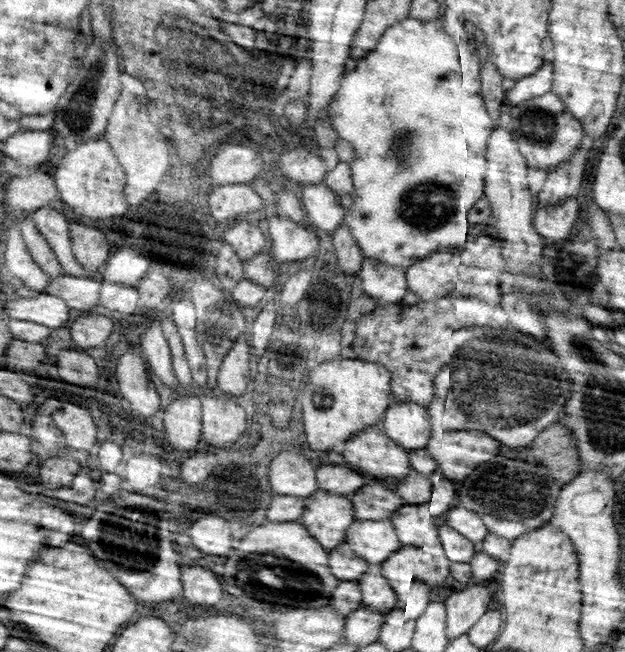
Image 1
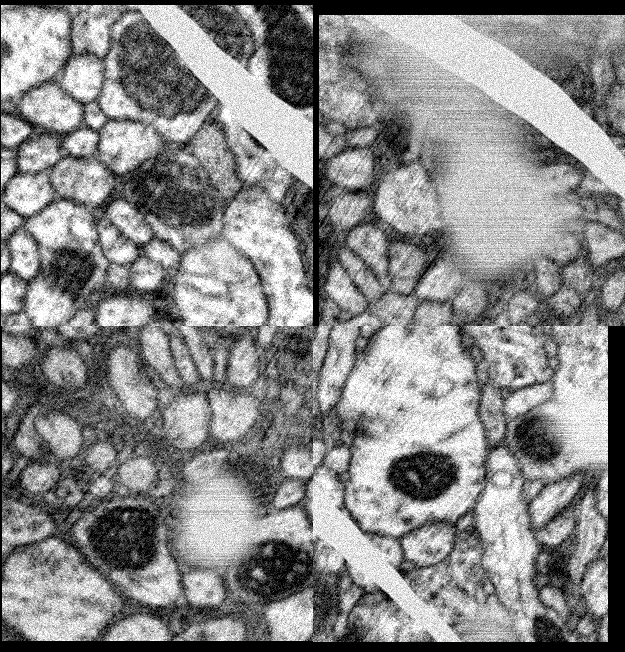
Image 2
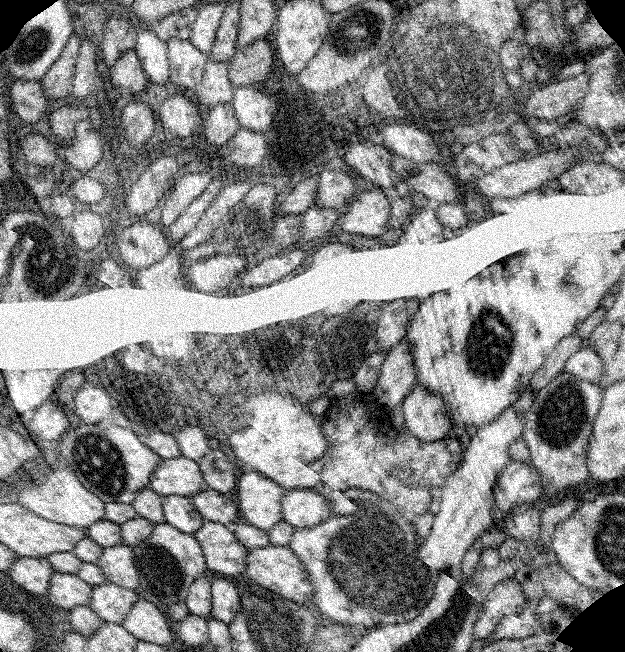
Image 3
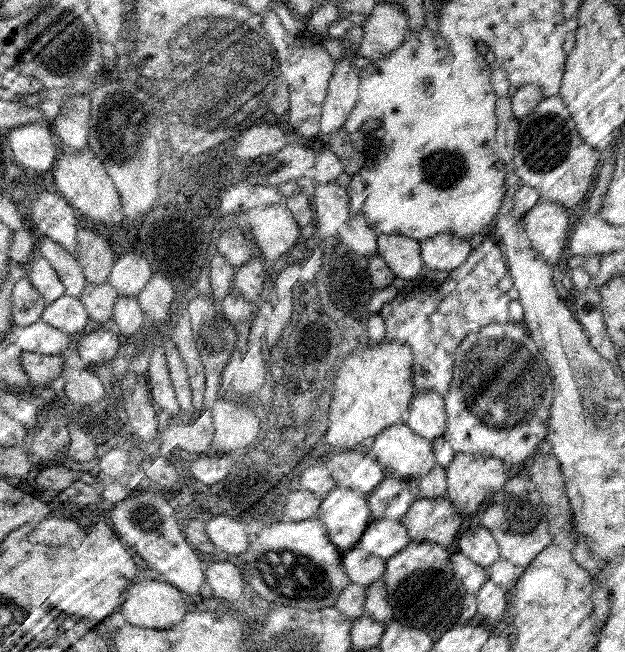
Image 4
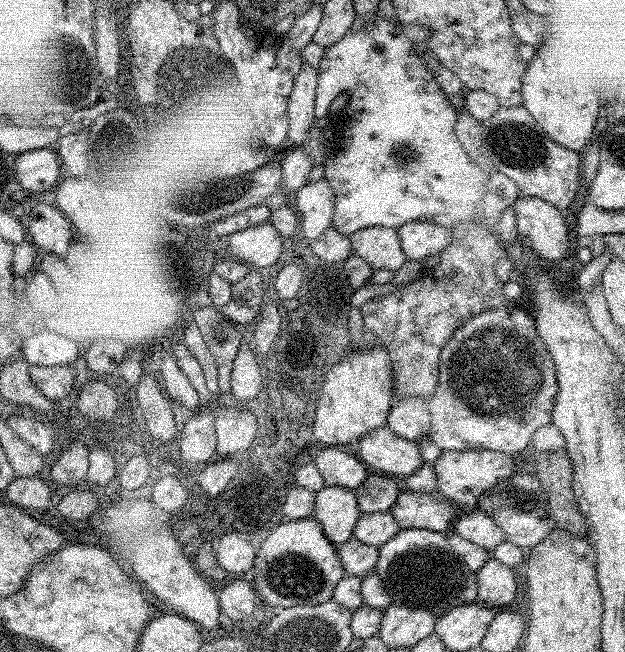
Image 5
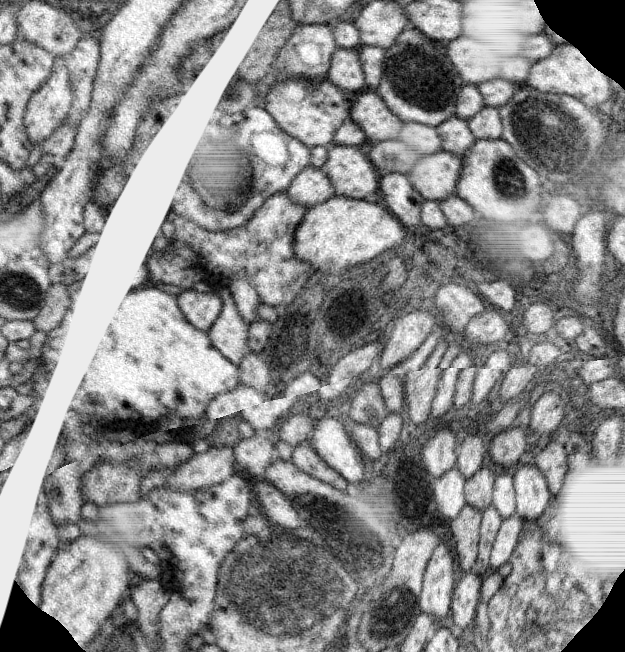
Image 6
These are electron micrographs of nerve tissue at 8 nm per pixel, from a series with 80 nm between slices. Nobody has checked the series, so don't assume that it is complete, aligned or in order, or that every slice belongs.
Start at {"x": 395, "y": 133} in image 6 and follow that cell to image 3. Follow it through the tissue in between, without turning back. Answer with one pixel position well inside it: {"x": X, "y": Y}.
{"x": 223, "y": 553}

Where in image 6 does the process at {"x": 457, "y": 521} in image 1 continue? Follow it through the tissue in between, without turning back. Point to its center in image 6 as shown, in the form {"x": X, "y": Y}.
{"x": 345, "y": 73}

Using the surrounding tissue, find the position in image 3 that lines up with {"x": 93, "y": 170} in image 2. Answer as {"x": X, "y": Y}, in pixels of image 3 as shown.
{"x": 239, "y": 553}

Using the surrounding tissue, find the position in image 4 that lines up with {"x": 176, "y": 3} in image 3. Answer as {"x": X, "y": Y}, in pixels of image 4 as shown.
{"x": 6, "y": 287}

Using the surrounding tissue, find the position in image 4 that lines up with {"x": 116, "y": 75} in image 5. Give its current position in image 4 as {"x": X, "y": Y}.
{"x": 120, "y": 50}

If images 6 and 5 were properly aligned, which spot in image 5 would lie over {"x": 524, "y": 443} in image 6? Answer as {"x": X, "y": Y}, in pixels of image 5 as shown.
{"x": 97, "y": 374}

